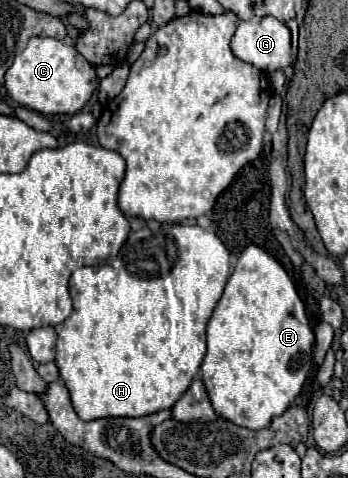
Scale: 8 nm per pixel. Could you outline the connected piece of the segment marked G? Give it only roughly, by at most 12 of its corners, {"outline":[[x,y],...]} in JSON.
{"outline":[[275,17],[239,21],[237,59],[265,73],[293,63],[291,33]]}

